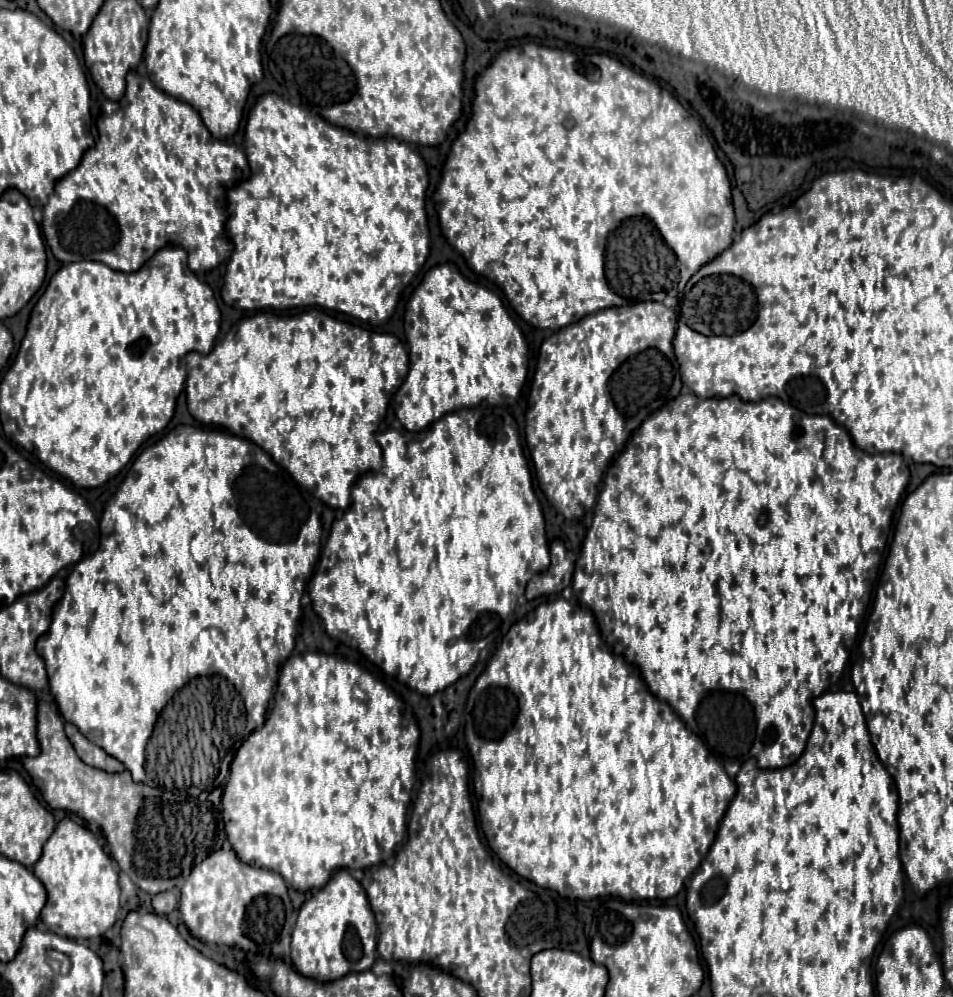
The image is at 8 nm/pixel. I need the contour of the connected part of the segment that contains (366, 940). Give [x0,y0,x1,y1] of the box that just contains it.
[292,869,378,981]

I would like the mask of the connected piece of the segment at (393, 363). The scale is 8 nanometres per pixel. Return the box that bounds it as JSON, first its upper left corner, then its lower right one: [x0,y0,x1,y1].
[184,309,408,509]

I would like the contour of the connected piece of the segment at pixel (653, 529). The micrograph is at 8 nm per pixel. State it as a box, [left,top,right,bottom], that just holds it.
[572,395,910,769]

